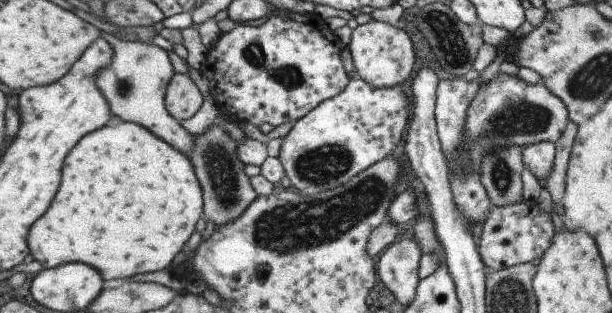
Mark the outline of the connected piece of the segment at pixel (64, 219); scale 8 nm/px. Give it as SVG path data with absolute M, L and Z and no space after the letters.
M115 120L106 124L104 127L87 133L68 151L68 155L64 159L64 165L62 165L60 187L58 187L52 203L48 205L46 215L42 214L42 217L34 221L32 227L28 229L26 245L28 245L29 253L32 254L34 260L40 263L42 269L50 269L68 262L80 262L95 269L103 280L126 279L133 275L138 275L138 273L152 273L170 267L170 261L172 261L174 255L178 251L185 249L184 243L192 235L194 225L196 225L196 221L200 219L201 215L203 215L203 199L200 184L196 179L196 175L194 175L189 158L184 157L184 155L178 153L178 151L172 149L169 145L166 145L164 141L158 139L158 137L137 123Z

